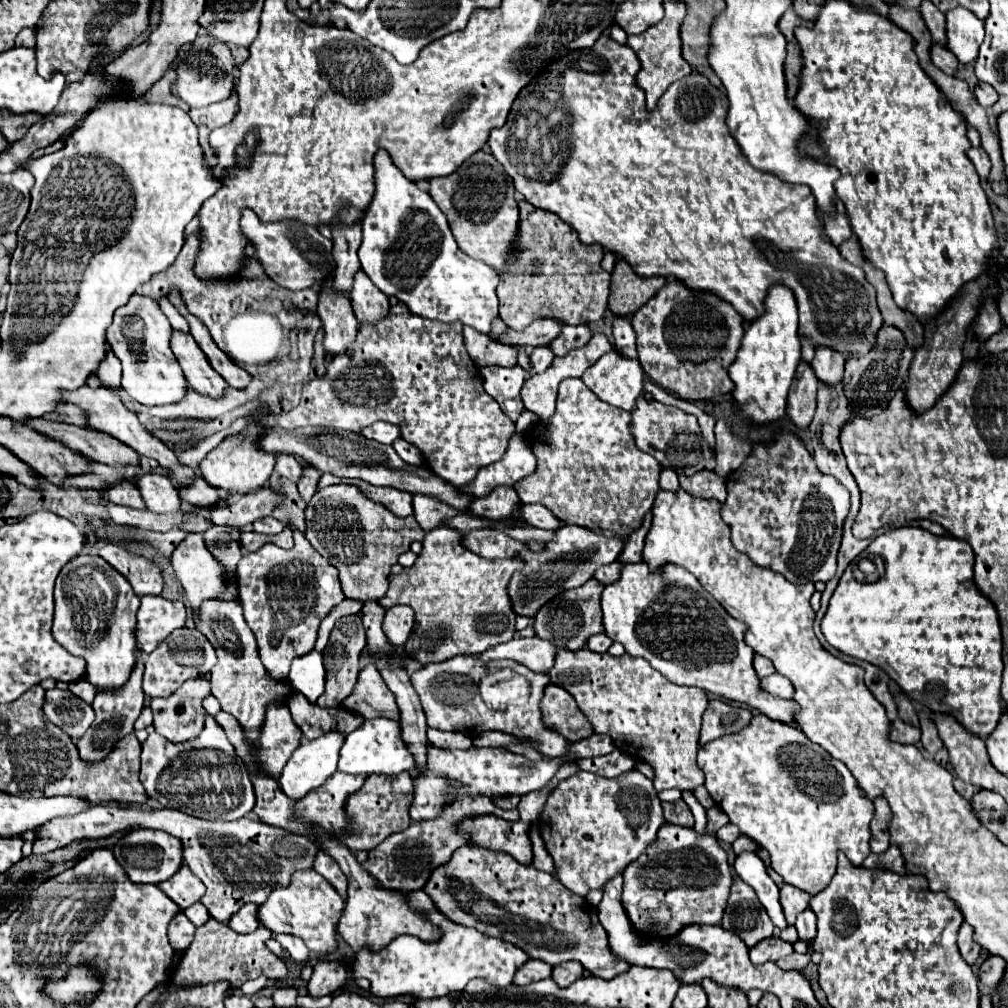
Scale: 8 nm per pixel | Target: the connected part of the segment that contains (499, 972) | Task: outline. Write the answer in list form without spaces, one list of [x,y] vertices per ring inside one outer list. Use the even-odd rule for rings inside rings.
[[[424,891],[408,893],[408,901],[416,913],[428,917],[434,925],[442,929],[444,935],[438,943],[424,943],[416,937],[402,935],[378,953],[370,953],[368,949],[362,949],[356,955],[356,963],[352,965],[352,977],[368,979],[372,995],[382,999],[398,997],[398,995],[412,995],[414,999],[434,999],[446,993],[462,991],[466,983],[474,977],[480,977],[496,987],[506,987],[512,983],[518,967],[524,961],[528,961],[528,955],[512,943],[506,943],[496,937],[488,937],[470,927],[460,927],[456,923],[450,923],[436,909],[432,899]]]

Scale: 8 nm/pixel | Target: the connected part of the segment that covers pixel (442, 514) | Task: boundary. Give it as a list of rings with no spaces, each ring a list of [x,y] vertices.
[[[414,495],[414,517],[424,531],[434,529],[444,519],[450,519],[456,513],[458,511],[454,507],[450,507],[448,503],[442,503],[440,499],[434,499],[428,495]]]

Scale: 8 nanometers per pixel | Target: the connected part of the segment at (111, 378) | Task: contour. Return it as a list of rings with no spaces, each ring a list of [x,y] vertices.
[[[108,351],[106,359],[102,361],[100,369],[96,371],[100,385],[106,389],[118,389],[120,387],[120,373],[122,373],[122,369],[120,369],[118,357],[112,351]]]

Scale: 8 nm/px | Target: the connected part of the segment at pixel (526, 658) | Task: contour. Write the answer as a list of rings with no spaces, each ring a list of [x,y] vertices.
[[[516,637],[508,643],[500,643],[480,655],[482,661],[496,661],[496,659],[512,659],[526,665],[532,671],[544,673],[554,665],[556,649],[550,641],[534,637]]]

